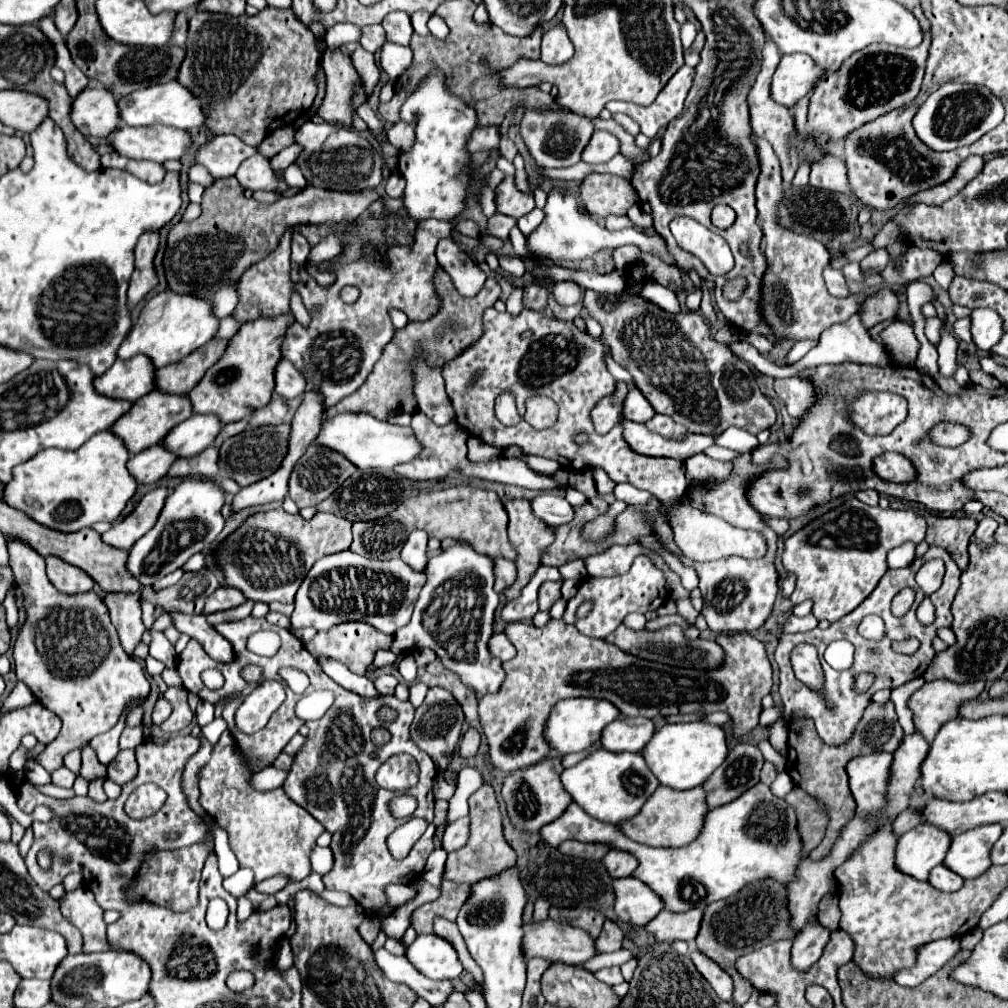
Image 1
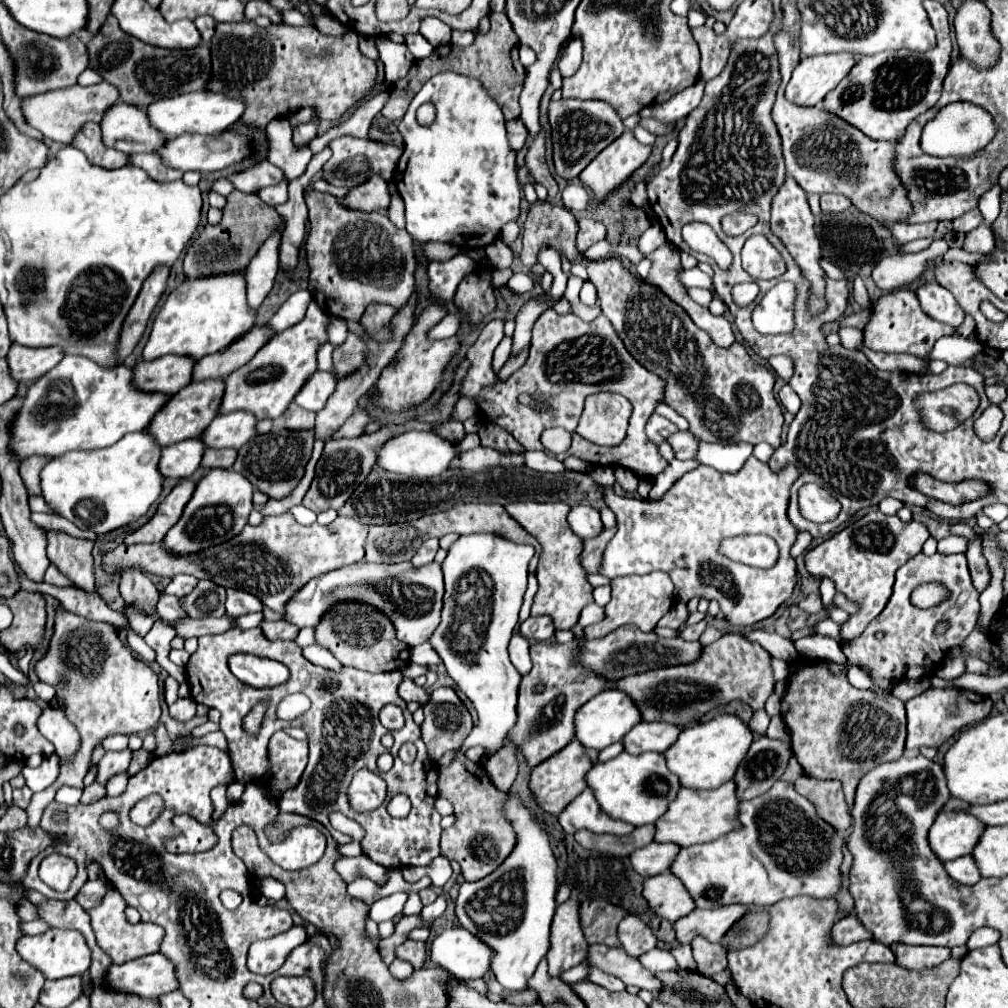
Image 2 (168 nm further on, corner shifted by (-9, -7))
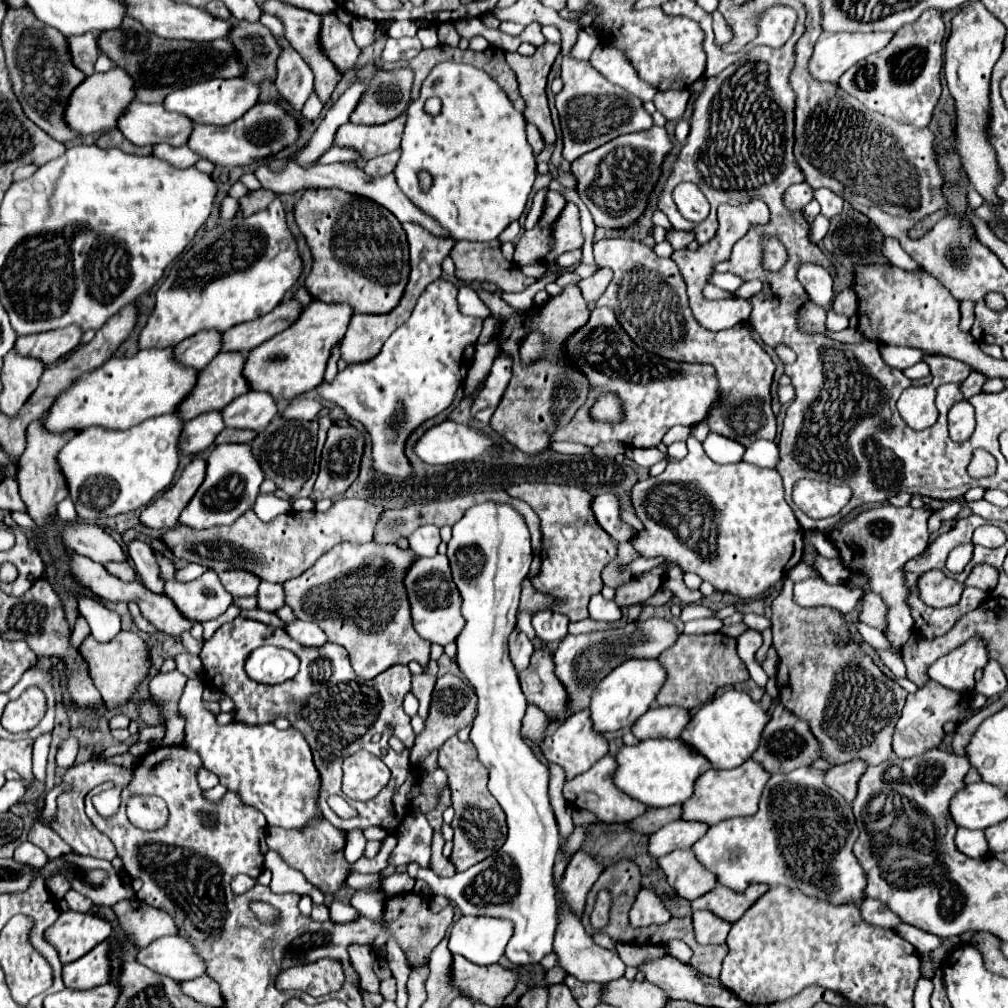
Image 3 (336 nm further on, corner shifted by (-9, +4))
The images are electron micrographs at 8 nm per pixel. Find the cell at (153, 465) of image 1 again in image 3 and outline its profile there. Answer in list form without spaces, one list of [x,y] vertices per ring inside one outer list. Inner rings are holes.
[[[205,412],[197,418],[185,422],[183,436],[181,436],[181,452],[185,456],[195,456],[209,448],[215,440],[215,436],[225,428],[221,412]]]

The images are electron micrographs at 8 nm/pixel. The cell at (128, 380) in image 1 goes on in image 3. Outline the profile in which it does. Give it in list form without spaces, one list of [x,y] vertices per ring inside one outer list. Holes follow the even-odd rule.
[[[199,332],[199,336],[191,336],[191,340],[183,340],[183,344],[177,344],[175,356],[181,364],[203,370],[221,352],[221,346],[221,332]]]

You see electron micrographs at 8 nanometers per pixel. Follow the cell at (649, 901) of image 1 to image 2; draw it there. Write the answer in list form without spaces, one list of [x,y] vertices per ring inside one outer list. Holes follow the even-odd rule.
[[[655,875],[643,883],[643,899],[655,915],[667,921],[677,921],[695,909],[687,891],[673,875]]]

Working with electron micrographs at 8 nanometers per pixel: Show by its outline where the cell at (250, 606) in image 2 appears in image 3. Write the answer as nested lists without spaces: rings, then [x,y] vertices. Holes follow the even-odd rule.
[[[227,570],[219,574],[219,580],[223,584],[223,588],[233,594],[233,596],[253,596],[255,588],[259,586],[259,578],[251,572],[243,572],[243,570]]]

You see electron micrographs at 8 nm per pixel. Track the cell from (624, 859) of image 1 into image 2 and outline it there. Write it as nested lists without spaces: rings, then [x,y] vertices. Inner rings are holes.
[[[649,843],[647,847],[641,847],[629,855],[631,867],[641,877],[653,877],[667,873],[667,867],[671,865],[671,859],[679,853],[677,845],[669,843]]]

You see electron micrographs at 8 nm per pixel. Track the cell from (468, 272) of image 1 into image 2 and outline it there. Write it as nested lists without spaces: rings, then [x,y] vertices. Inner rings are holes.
[[[495,269],[495,271],[491,271],[491,287],[499,289],[501,285],[505,285],[509,281],[511,273],[513,273],[511,269]]]

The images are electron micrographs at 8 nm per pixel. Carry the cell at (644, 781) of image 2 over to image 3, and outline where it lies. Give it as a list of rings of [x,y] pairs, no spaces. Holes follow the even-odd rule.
[[[681,738],[679,740],[643,740],[637,746],[623,746],[617,752],[617,770],[615,770],[615,784],[627,792],[629,796],[641,800],[647,806],[661,808],[683,804],[693,796],[695,782],[703,774],[703,768],[709,764],[707,758],[687,746]]]

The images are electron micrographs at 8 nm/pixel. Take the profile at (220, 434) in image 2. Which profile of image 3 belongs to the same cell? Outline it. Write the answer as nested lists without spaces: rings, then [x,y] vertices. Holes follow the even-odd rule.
[[[251,390],[235,398],[227,408],[223,408],[223,420],[229,428],[249,428],[265,430],[273,416],[277,414],[277,402],[269,392]]]

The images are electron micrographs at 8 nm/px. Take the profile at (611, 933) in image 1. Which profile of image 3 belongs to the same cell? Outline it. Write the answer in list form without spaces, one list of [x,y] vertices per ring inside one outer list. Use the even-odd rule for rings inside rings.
[[[643,888],[629,912],[631,926],[651,926],[651,924],[665,924],[671,920],[671,912],[665,908],[661,896],[655,894],[651,888]]]

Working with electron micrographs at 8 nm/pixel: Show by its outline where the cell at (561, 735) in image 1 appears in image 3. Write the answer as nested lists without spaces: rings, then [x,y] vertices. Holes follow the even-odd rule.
[[[629,658],[623,664],[619,664],[593,690],[589,708],[591,708],[591,720],[593,720],[595,730],[611,732],[611,730],[621,730],[621,728],[633,726],[639,720],[639,716],[643,716],[651,708],[651,704],[655,702],[665,680],[667,680],[667,672],[657,658],[653,658],[653,660]]]

